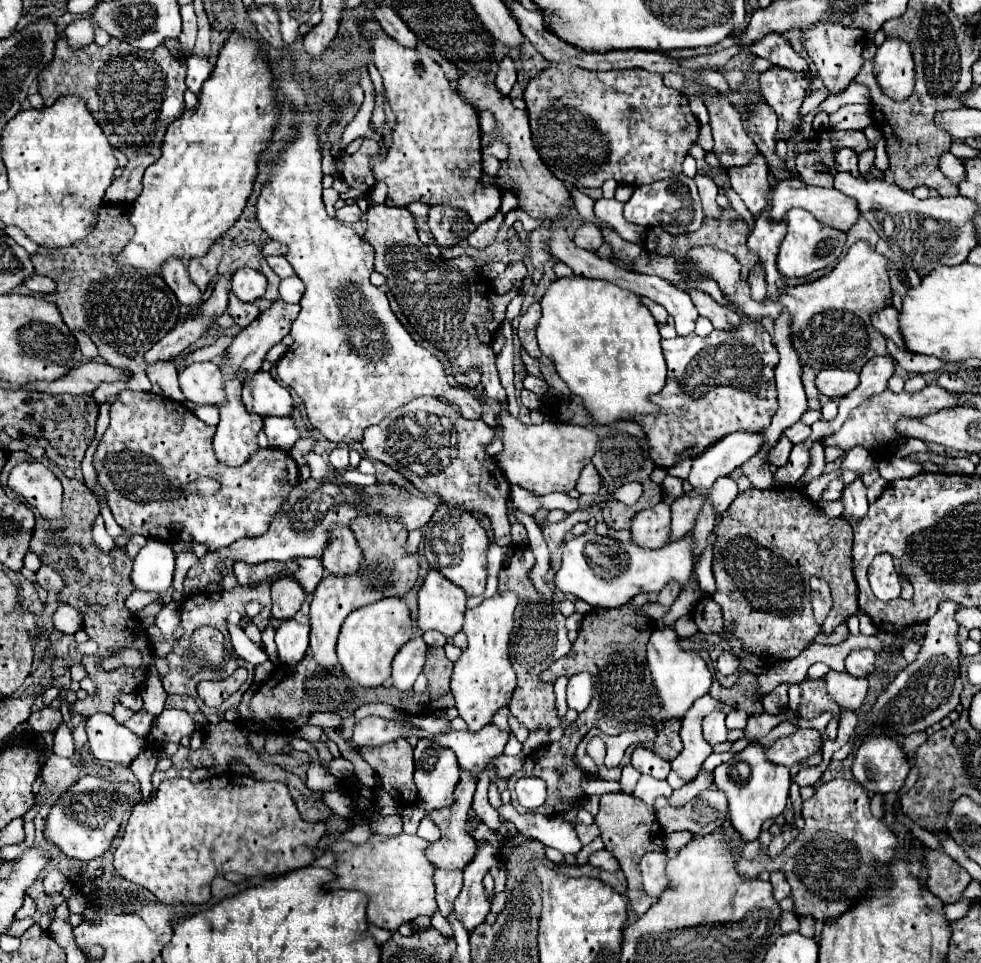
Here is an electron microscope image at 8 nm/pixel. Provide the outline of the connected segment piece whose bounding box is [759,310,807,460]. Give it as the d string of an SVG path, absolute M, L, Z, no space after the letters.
M783 310L779 318L775 318L773 342L775 342L775 348L779 352L779 364L775 368L775 384L777 384L777 402L779 402L779 408L777 408L775 416L771 418L771 424L763 430L763 448L759 452L759 456L763 460L767 460L767 454L775 446L775 442L779 440L779 436L789 426L793 426L803 416L803 412L807 410L807 398L805 398L805 390L803 390L803 384L801 384L801 360L799 360L799 354L797 354L797 350L793 348L793 342L791 342L791 316L787 314L787 310Z

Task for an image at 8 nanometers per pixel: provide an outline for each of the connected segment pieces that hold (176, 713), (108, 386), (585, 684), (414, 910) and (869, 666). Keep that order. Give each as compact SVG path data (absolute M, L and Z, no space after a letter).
M163 710L161 716L153 720L153 728L147 736L149 748L159 750L167 740L181 740L197 730L193 718L185 710Z
M125 378L125 380L121 380L121 382L119 382L119 380L117 380L117 382L103 382L103 384L99 384L97 390L93 392L93 398L97 400L97 404L101 404L101 402L105 402L107 396L125 390L125 388L129 386L129 382L131 382L131 378Z
M577 672L569 678L567 684L567 704L569 708L583 712L593 698L593 674L591 672Z
M371 836L365 844L353 844L347 840L335 840L329 850L335 854L335 878L325 884L327 890L361 890L367 898L367 922L385 930L397 930L403 922L421 914L431 916L437 910L435 888L431 884L433 864L423 856L427 840L419 836Z
M855 650L851 656L847 656L845 666L847 666L847 672L851 676L865 678L875 670L875 660L877 660L875 652L871 652L871 650Z

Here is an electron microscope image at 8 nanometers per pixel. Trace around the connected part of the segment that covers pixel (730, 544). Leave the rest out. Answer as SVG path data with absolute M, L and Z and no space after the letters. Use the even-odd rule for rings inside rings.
M749 488L741 496L737 496L731 502L731 508L725 516L719 518L719 524L715 524L717 542L713 546L713 576L717 582L717 590L711 594L711 598L721 606L723 610L723 624L733 636L739 638L743 644L743 650L747 654L755 654L761 658L765 666L779 664L785 660L795 658L805 646L807 640L813 640L821 626L815 626L813 614L811 614L811 600L809 600L809 578L817 576L829 582L831 596L833 596L833 610L829 612L825 620L825 632L831 634L835 626L845 622L851 612L857 612L857 584L853 580L853 568L851 568L853 530L851 524L843 518L827 518L823 510L817 508L817 504L809 502L807 496L797 488L769 488L769 490L757 490ZM821 536L833 536L833 552L829 556L823 556L817 552L817 542Z

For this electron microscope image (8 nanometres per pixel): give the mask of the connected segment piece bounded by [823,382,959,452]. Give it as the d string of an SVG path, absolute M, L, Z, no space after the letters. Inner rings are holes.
M929 384L925 386L923 390L919 392L881 392L879 396L871 396L867 398L863 404L859 404L851 414L849 418L845 420L845 424L841 426L841 430L837 430L835 434L827 436L823 440L825 446L837 446L841 448L843 452L851 450L853 446L863 446L867 450L891 450L891 446L901 438L901 434L897 432L895 424L901 420L901 418L919 418L919 416L927 416L927 414L935 414L943 408L955 408L959 404L959 394L955 392L947 392L945 388L941 388L939 384Z

